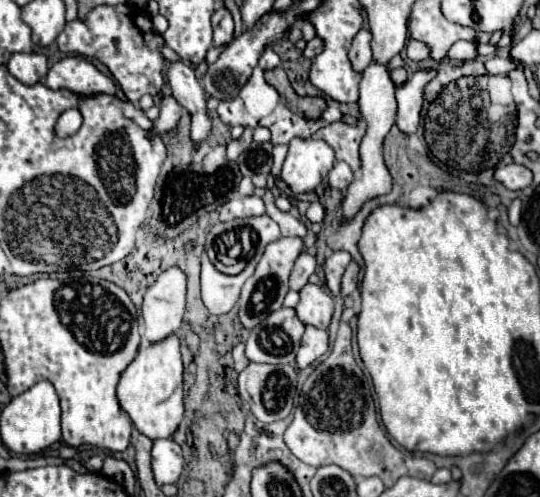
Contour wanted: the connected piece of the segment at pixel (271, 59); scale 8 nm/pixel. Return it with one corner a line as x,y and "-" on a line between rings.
268,45
268,47
264,49
264,53
260,55
258,65
260,65
260,69
274,69
274,67
280,65
280,57
278,57
278,55
274,53
274,49

